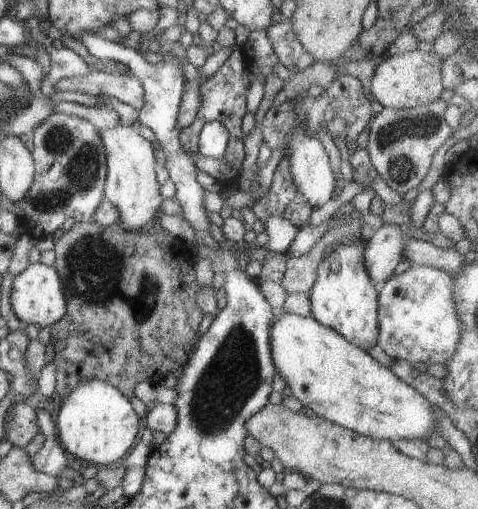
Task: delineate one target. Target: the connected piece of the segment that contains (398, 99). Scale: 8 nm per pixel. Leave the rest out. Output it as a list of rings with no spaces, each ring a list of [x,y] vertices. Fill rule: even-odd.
[[[417,49],[400,55],[387,54],[385,61],[376,69],[369,91],[372,93],[372,98],[379,101],[384,108],[402,110],[433,103],[441,100],[439,97],[444,90],[442,67],[443,58],[433,52],[427,53]]]

